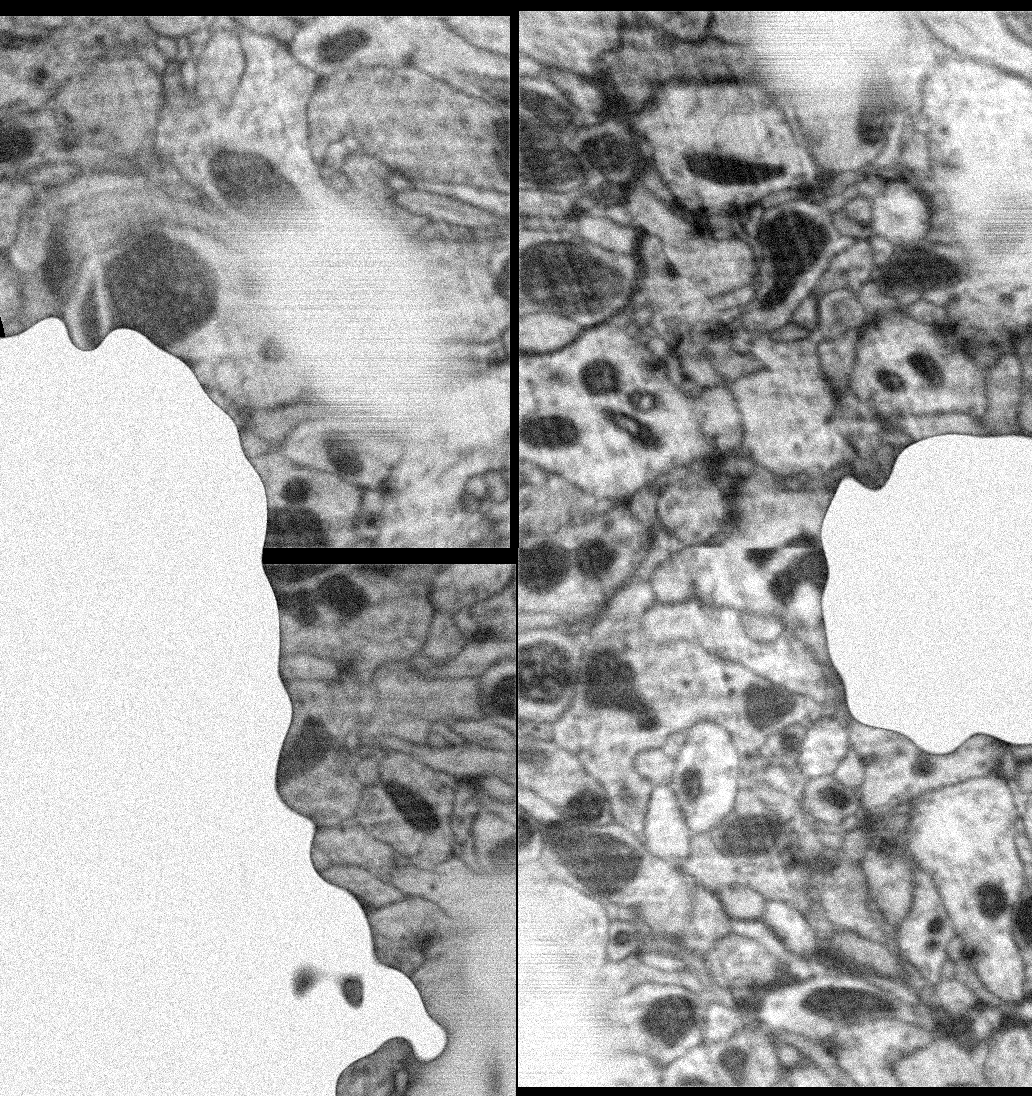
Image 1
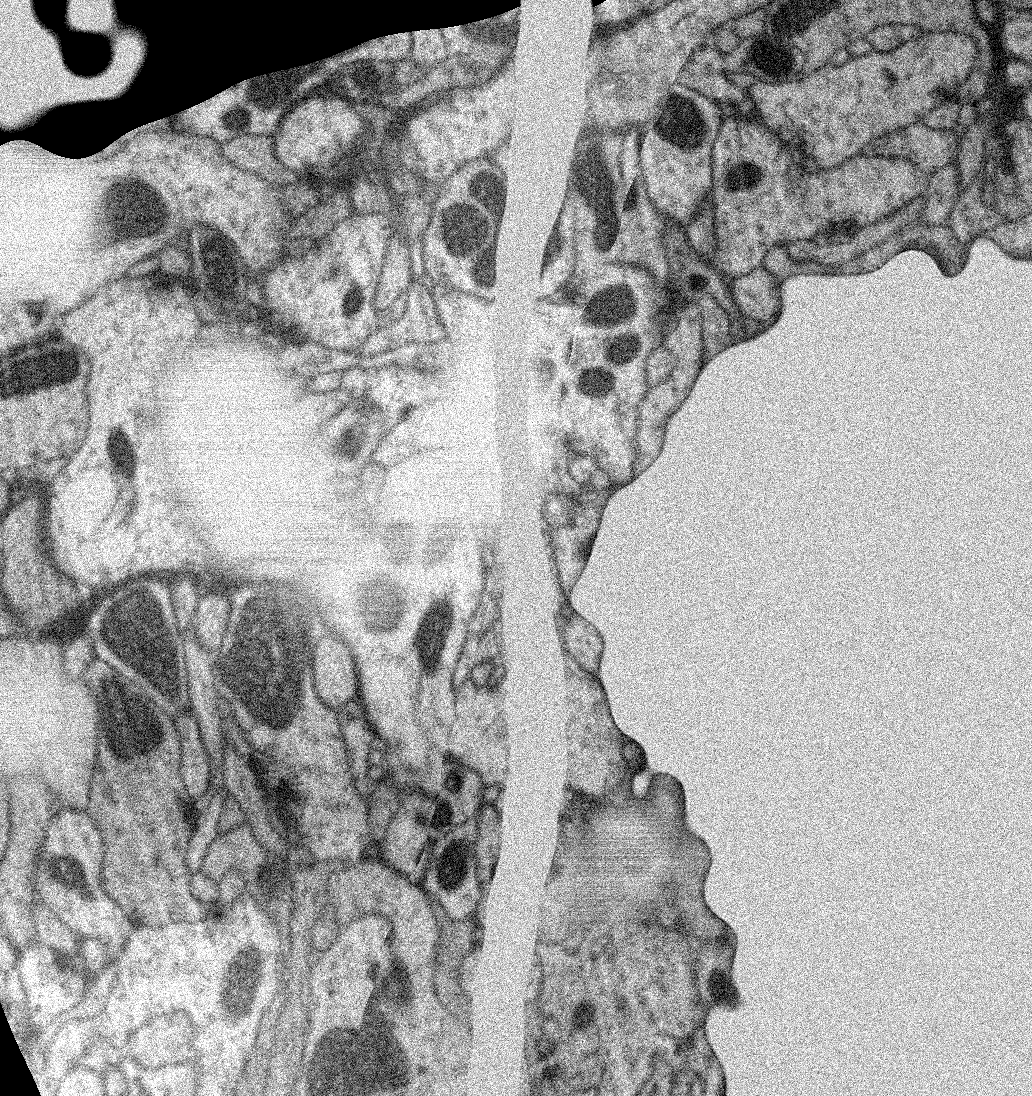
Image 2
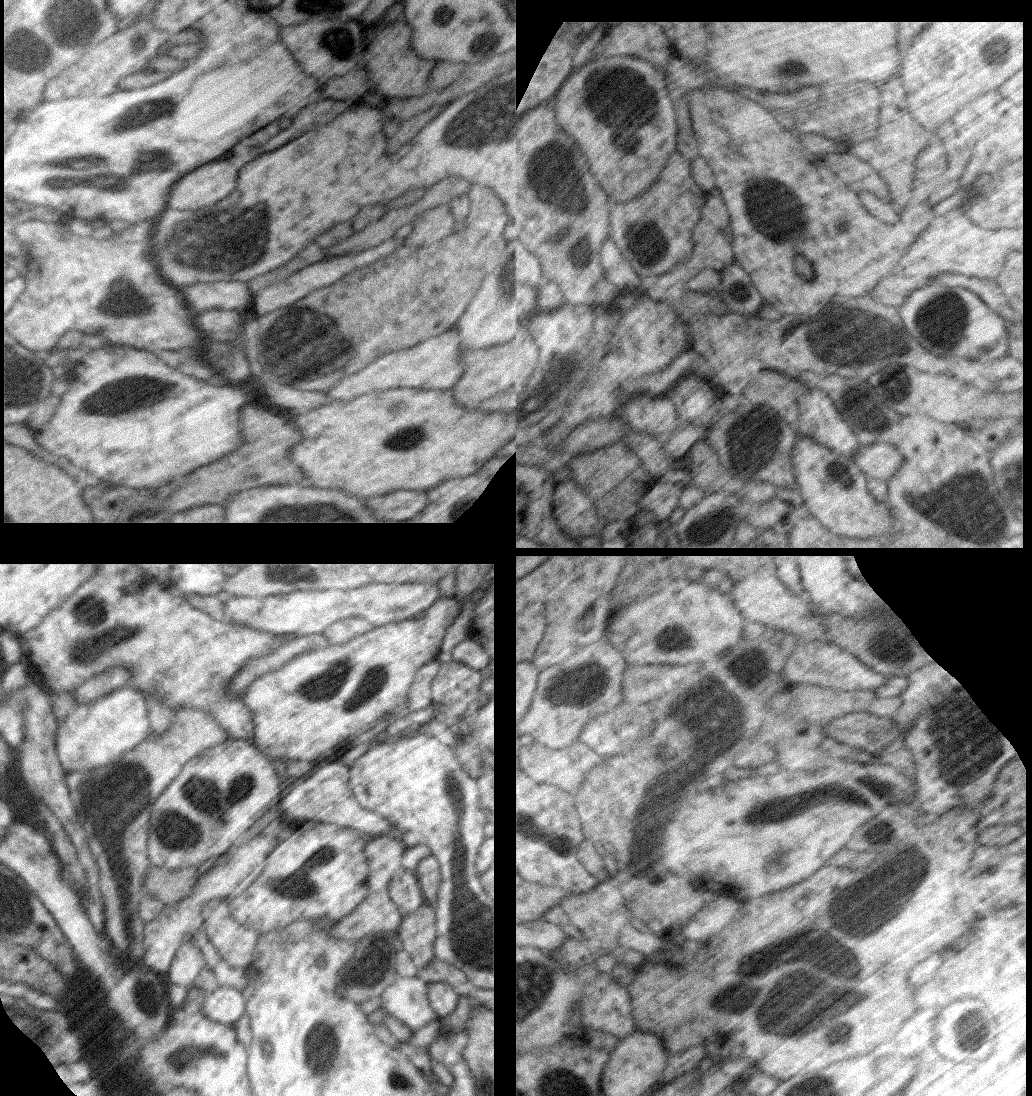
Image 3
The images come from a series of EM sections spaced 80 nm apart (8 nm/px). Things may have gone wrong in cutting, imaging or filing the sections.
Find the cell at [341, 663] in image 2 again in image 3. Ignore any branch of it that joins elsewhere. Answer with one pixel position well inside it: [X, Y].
[205, 187]

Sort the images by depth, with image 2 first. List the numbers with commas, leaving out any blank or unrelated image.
2, 1, 3

